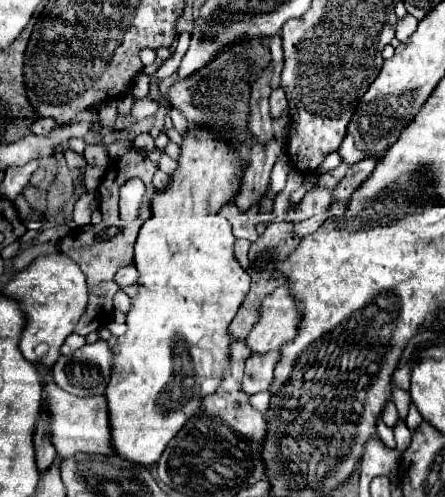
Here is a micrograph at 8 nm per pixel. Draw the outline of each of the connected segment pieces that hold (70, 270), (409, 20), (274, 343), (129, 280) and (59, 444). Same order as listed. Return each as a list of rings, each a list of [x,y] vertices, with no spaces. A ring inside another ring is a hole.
[[[64,253],[40,255],[26,269],[16,273],[16,277],[2,289],[2,293],[14,295],[14,299],[22,303],[22,311],[26,313],[26,329],[20,337],[22,355],[32,363],[52,367],[60,357],[64,339],[74,331],[86,309],[88,291],[86,277],[80,267]]]
[[[406,15],[406,17],[398,19],[398,25],[396,25],[396,37],[398,37],[398,41],[404,43],[416,31],[416,25],[418,25],[418,19],[414,19],[412,15]]]
[[[282,285],[270,293],[260,307],[260,321],[248,333],[246,343],[252,353],[266,353],[272,349],[282,349],[286,343],[294,341],[298,335],[298,323],[302,321],[302,311],[288,285]]]
[[[124,267],[124,269],[120,269],[120,271],[116,273],[114,281],[116,281],[116,285],[118,285],[120,289],[124,289],[124,287],[130,287],[130,285],[134,285],[134,283],[138,281],[138,273],[136,273],[134,267]]]
[[[44,377],[44,407],[50,411],[50,435],[58,451],[58,457],[72,457],[78,453],[88,455],[116,455],[110,443],[110,415],[106,397],[76,397],[68,391],[62,391],[52,377]]]

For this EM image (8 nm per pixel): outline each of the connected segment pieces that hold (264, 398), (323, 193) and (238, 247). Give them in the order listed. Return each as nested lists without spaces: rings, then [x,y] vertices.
[[[264,391],[264,393],[256,393],[250,397],[250,403],[258,409],[258,411],[268,411],[268,403],[270,403],[270,393]]]
[[[302,185],[300,189],[296,189],[290,197],[290,203],[298,205],[296,211],[300,215],[300,219],[310,219],[312,215],[318,215],[318,213],[324,213],[328,209],[328,205],[332,203],[332,193],[328,187],[314,187],[312,191]]]
[[[236,239],[234,251],[236,251],[236,259],[240,261],[240,265],[246,269],[248,267],[248,249],[250,249],[250,241],[246,239]]]

